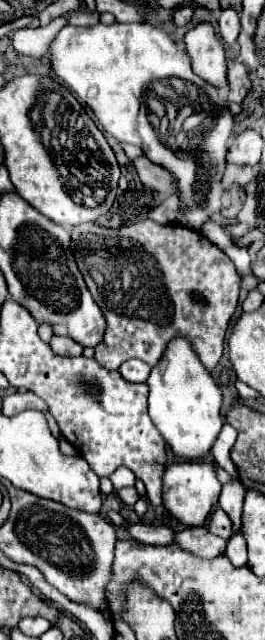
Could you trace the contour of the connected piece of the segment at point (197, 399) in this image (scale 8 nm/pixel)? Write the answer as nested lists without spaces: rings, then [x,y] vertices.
[[[177,335],[173,337],[173,341],[167,343],[167,349],[161,361],[153,367],[147,385],[149,417],[167,441],[167,445],[173,449],[173,453],[185,459],[205,457],[223,427],[223,419],[219,415],[223,395],[211,371],[207,371],[197,359],[197,353],[193,351],[193,345],[187,337]]]

